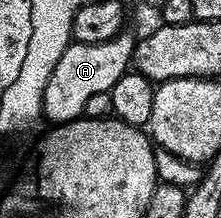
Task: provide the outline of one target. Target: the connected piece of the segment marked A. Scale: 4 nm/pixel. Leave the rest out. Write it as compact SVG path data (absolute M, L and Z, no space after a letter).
M124 30L109 42L100 44L70 43L67 49L57 58L57 66L53 66L53 74L49 74L49 82L45 82L43 95L43 115L52 125L69 124L80 119L85 110L85 101L93 94L110 92L117 78L124 76L132 67L135 55L136 37Z

